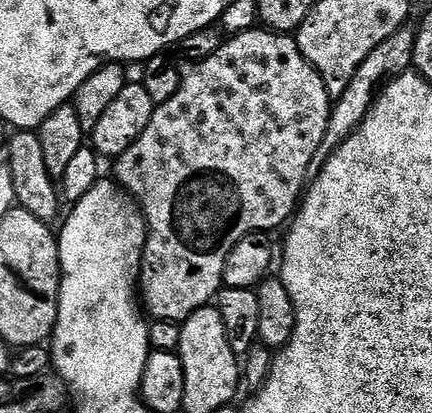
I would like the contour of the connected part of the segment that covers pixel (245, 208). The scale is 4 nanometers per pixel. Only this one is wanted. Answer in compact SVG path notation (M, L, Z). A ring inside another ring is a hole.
M252 29L242 31L240 35L230 36L226 41L228 43L221 44L204 63L197 64L184 79L182 76L173 97L156 106L153 117L141 137L137 137L137 141L133 141L131 148L124 155L118 156L116 162L119 164L115 167L114 178L124 191L133 196L142 210L144 219L147 220L147 244L143 250L141 268L141 303L146 314L155 321L179 323L188 319L197 309L208 306L223 287L225 261L233 245L237 245L237 241L241 241L241 237L246 235L271 233L274 227L281 226L283 222L286 224L296 214L313 171L311 162L319 151L331 120L331 94L325 89L325 81L319 76L319 70L301 53L298 38L294 34L270 29Z

